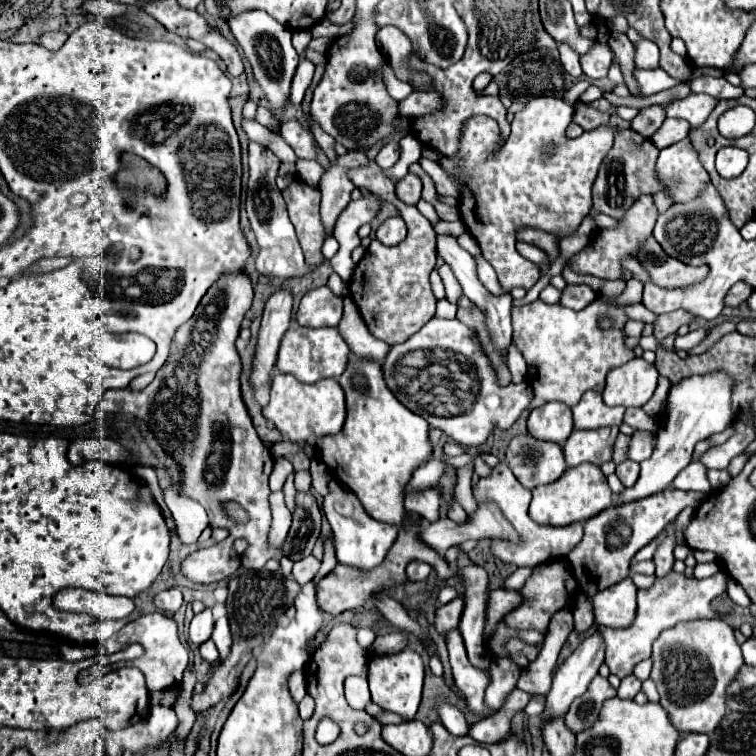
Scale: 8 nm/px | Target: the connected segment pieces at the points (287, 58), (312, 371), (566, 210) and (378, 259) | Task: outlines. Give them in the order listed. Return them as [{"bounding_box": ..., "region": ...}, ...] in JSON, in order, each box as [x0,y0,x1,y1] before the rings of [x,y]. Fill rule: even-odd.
[{"bounding_box":[229,11,299,135],"region":[[[265,11],[241,13],[241,15],[233,17],[229,27],[231,27],[233,37],[235,37],[237,45],[241,47],[243,55],[251,63],[255,81],[259,83],[259,87],[265,93],[265,99],[271,105],[271,113],[273,113],[273,119],[277,125],[269,131],[273,135],[281,135],[281,115],[283,115],[283,109],[289,101],[291,81],[293,81],[293,75],[297,71],[297,65],[299,65],[299,55],[291,43],[291,31],[285,29],[285,25],[277,23],[273,17],[269,17]]]},{"bounding_box":[277,325,351,383],"region":[[[295,325],[295,327],[287,329],[283,339],[281,339],[277,369],[281,373],[295,375],[303,383],[315,383],[315,381],[325,379],[325,377],[339,379],[349,363],[349,355],[351,355],[351,349],[337,327],[313,329],[313,327]]]},{"bounding_box":[457,94,630,291],"region":[[[553,94],[536,95],[529,99],[523,111],[515,113],[513,123],[511,123],[511,135],[503,147],[497,147],[499,127],[489,117],[475,117],[463,129],[461,157],[457,157],[457,161],[461,161],[465,169],[469,169],[469,181],[461,183],[461,205],[459,205],[461,219],[465,221],[467,231],[477,239],[483,251],[483,257],[493,265],[501,281],[501,287],[505,291],[511,291],[513,287],[531,289],[541,277],[539,267],[533,261],[519,255],[515,249],[517,227],[527,225],[527,227],[535,227],[547,233],[559,233],[563,237],[573,233],[583,221],[583,217],[591,213],[591,187],[597,179],[597,171],[603,159],[613,146],[616,133],[630,128],[630,122],[618,116],[611,116],[605,127],[598,127],[595,131],[586,131],[577,139],[567,139],[565,127],[571,123],[571,117],[573,117],[573,107],[565,103],[561,97],[555,97]],[[543,145],[555,145],[555,151],[551,157],[543,157],[541,153]]]},{"bounding_box":[347,133,437,345],"region":[[[395,133],[389,139],[379,141],[367,153],[367,157],[371,159],[369,167],[359,167],[359,169],[349,169],[347,171],[347,177],[353,181],[353,185],[357,189],[365,189],[369,193],[379,195],[383,201],[393,203],[399,209],[401,217],[407,221],[407,229],[409,229],[407,237],[401,243],[393,245],[393,247],[387,247],[379,239],[373,239],[369,249],[365,251],[365,257],[357,263],[357,267],[353,271],[353,277],[349,281],[351,297],[357,303],[369,331],[377,339],[381,339],[389,345],[407,341],[413,333],[417,333],[429,319],[433,319],[435,303],[437,303],[437,299],[433,297],[431,285],[429,285],[429,273],[435,269],[435,261],[437,261],[437,251],[435,251],[437,233],[433,231],[431,223],[415,207],[415,203],[421,199],[423,183],[415,173],[407,173],[397,183],[397,189],[395,189],[395,185],[387,177],[383,177],[381,169],[373,161],[375,155],[385,144],[392,141],[399,142],[407,134]]]}]

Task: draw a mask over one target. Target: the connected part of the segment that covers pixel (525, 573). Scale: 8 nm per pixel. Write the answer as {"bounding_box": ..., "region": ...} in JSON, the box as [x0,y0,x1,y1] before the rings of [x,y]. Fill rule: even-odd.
{"bounding_box":[505,567,533,591],"region":[[[527,567],[517,569],[517,571],[509,577],[509,581],[505,581],[505,589],[515,589],[515,591],[519,591],[519,589],[525,585],[527,577],[531,577],[531,575],[533,575],[533,571],[527,569]]]}

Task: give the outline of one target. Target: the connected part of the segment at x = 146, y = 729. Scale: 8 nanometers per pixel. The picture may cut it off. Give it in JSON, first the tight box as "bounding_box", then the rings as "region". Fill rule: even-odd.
{"bounding_box":[123,707,177,751],"region":[[[151,707],[145,721],[135,723],[123,731],[123,747],[129,751],[143,751],[149,745],[159,745],[177,727],[177,715],[169,707]]]}

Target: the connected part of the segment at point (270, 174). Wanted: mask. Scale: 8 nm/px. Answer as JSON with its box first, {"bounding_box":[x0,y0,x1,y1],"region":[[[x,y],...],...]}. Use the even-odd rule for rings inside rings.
{"bounding_box":[247,141,315,277],"region":[[[251,141],[249,143],[249,183],[247,183],[247,217],[251,223],[251,229],[257,237],[259,243],[259,255],[255,259],[257,271],[261,275],[267,277],[275,277],[275,275],[305,275],[309,271],[313,271],[315,267],[307,265],[299,247],[299,241],[295,237],[295,229],[289,221],[287,215],[287,205],[285,199],[275,183],[277,173],[279,173],[279,157],[265,147],[263,143]],[[303,269],[303,273],[299,271]]]}

